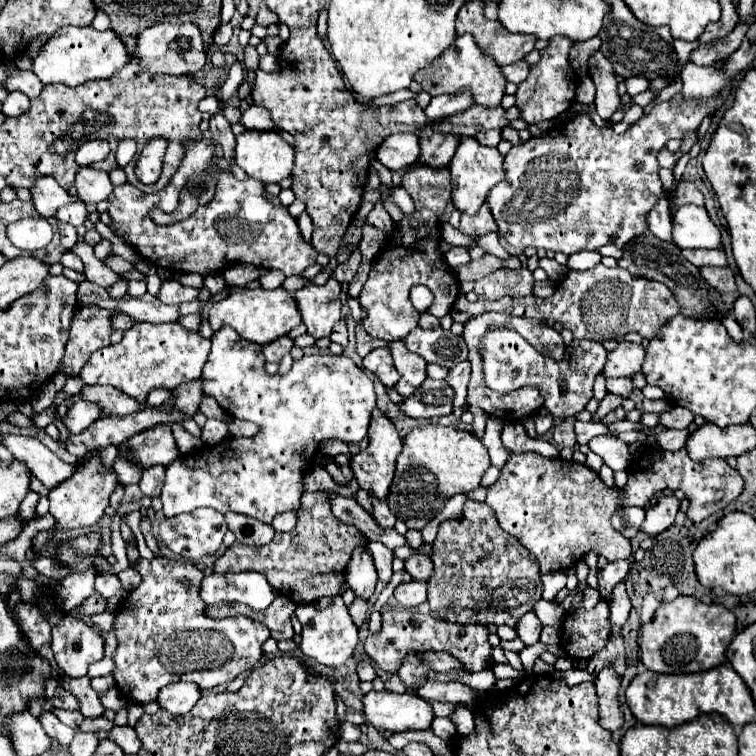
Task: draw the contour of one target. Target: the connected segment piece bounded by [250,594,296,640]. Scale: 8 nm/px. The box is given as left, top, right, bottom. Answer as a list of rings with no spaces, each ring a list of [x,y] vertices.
[[[280,594],[266,612],[252,614],[250,620],[266,624],[274,640],[290,640],[294,636],[294,630],[290,624],[290,616],[294,610],[296,610],[296,604],[288,596]]]

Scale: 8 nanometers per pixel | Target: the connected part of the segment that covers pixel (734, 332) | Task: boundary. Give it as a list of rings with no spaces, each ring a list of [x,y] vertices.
[[[730,314],[730,316],[726,316],[724,320],[722,320],[722,324],[724,324],[724,328],[728,330],[728,334],[730,334],[730,338],[732,340],[736,340],[736,342],[740,342],[742,340],[742,328],[740,328],[740,324],[734,320],[734,316]]]

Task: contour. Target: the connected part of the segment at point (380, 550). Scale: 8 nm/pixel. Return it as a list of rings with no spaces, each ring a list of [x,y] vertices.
[[[370,542],[368,550],[370,550],[372,558],[374,558],[378,578],[380,580],[390,580],[390,576],[392,576],[392,560],[394,560],[392,550],[386,548],[382,542]]]

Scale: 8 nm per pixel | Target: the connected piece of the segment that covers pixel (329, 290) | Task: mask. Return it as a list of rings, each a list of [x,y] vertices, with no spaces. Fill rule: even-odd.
[[[328,278],[324,286],[308,284],[294,294],[296,304],[302,312],[302,322],[308,328],[308,334],[314,338],[330,336],[332,326],[342,318],[340,314],[340,284],[334,278]]]

